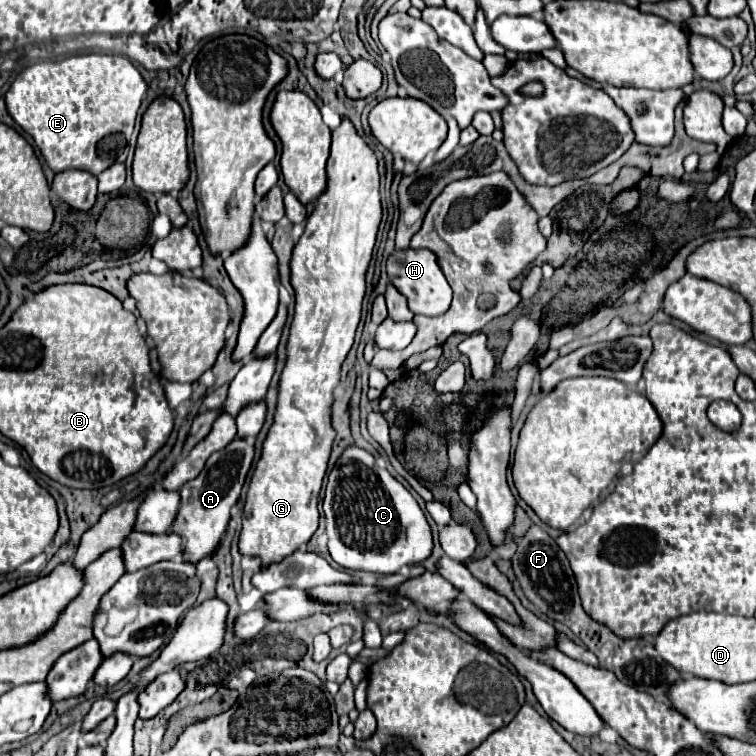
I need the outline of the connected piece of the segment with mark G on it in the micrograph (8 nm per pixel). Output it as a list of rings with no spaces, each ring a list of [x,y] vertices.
[[[344,118],[342,124],[332,132],[332,152],[328,158],[326,174],[326,190],[318,198],[314,212],[306,220],[306,230],[292,252],[290,284],[296,292],[296,314],[290,328],[288,362],[278,386],[280,394],[274,424],[264,440],[262,458],[254,470],[242,510],[242,532],[238,550],[242,556],[260,558],[260,568],[282,562],[286,556],[294,554],[294,550],[304,546],[318,528],[318,496],[322,488],[322,478],[326,474],[332,440],[336,436],[330,422],[332,390],[340,382],[340,366],[348,350],[352,348],[354,332],[360,322],[360,306],[366,292],[364,276],[382,220],[378,162],[368,144],[356,134],[354,124],[348,118]]]

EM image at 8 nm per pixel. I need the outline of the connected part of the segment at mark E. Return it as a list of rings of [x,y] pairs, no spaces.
[[[80,54],[60,61],[40,60],[24,68],[6,92],[6,106],[18,126],[34,138],[52,172],[80,168],[98,176],[124,154],[146,90],[148,84],[128,58],[118,54]]]

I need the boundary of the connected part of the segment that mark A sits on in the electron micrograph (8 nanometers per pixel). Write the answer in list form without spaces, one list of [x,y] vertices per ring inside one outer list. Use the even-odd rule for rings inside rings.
[[[234,438],[234,442],[230,442],[226,448],[214,452],[206,460],[204,470],[194,480],[186,482],[186,486],[180,490],[182,504],[176,522],[172,526],[172,532],[180,534],[186,540],[184,544],[186,562],[200,562],[202,558],[206,558],[218,548],[222,534],[226,532],[226,524],[230,520],[230,510],[240,498],[242,484],[252,466],[254,442],[256,438]],[[200,524],[204,526],[200,528]]]

